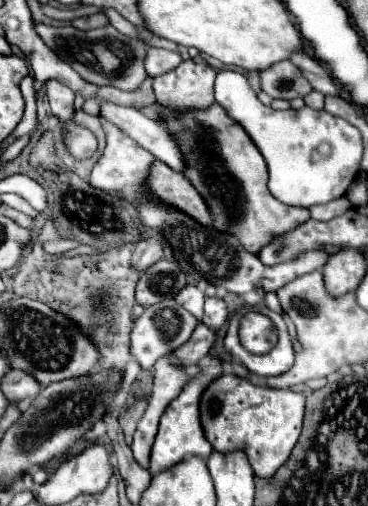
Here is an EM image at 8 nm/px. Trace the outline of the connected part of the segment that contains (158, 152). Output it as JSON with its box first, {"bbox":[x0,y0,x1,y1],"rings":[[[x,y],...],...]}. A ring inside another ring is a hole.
{"bbox":[100,101,184,171],"rings":[[[100,101],[100,113],[102,119],[114,123],[120,131],[124,131],[128,137],[132,137],[140,147],[150,151],[156,159],[166,163],[174,171],[184,169],[182,153],[176,145],[176,141],[170,137],[170,133],[148,119],[142,111],[134,107],[122,107],[108,101]]]}

